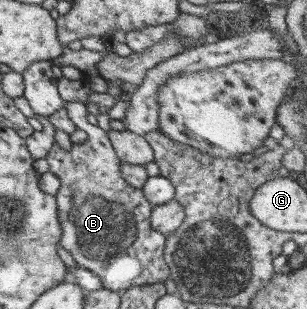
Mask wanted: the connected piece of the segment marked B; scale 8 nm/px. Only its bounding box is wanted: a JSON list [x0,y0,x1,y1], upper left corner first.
[43,126,169,292]

